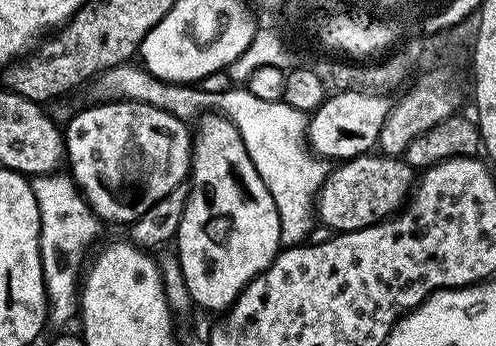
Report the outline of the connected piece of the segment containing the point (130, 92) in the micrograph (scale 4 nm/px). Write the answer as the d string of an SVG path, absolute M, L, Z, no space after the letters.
M137 62L120 64L101 73L92 81L93 100L112 102L133 100L137 104L150 104L159 110L167 110L175 118L186 122L196 121L209 114L220 114L230 120L243 138L243 146L263 178L263 186L271 190L275 198L275 210L279 210L281 242L285 246L297 246L315 225L315 201L317 191L329 177L330 165L324 159L314 156L308 143L309 116L287 106L281 100L267 102L255 98L248 87L229 88L226 92L204 92L204 87L191 84L171 84L155 78Z

